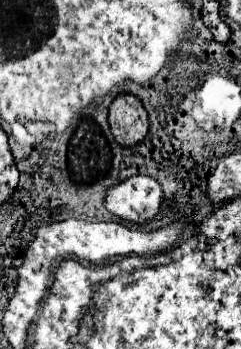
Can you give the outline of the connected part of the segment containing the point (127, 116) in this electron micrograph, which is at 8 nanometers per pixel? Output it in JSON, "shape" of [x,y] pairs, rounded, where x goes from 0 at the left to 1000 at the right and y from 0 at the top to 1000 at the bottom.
{"shape":[[[490,272],[456,301],[448,347],[481,410],[506,421],[573,415],[622,370],[614,324],[556,272]]]}

